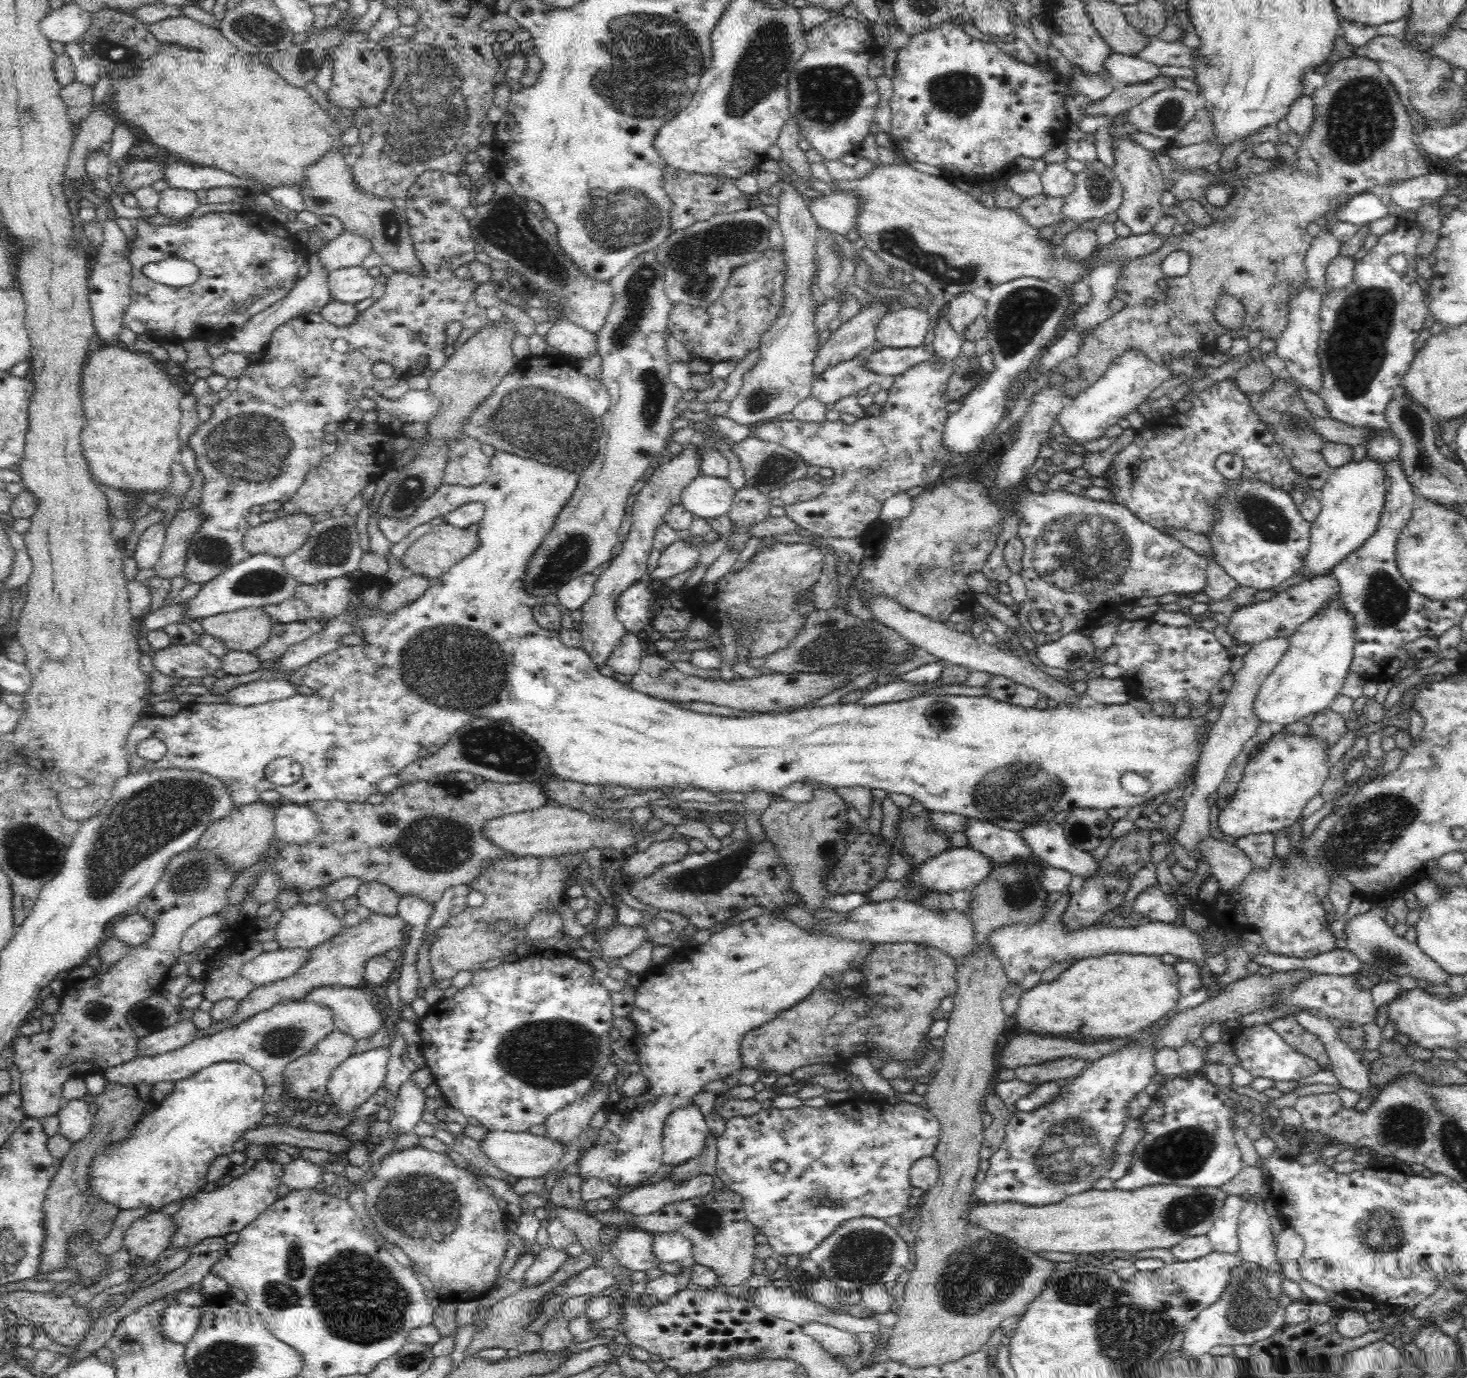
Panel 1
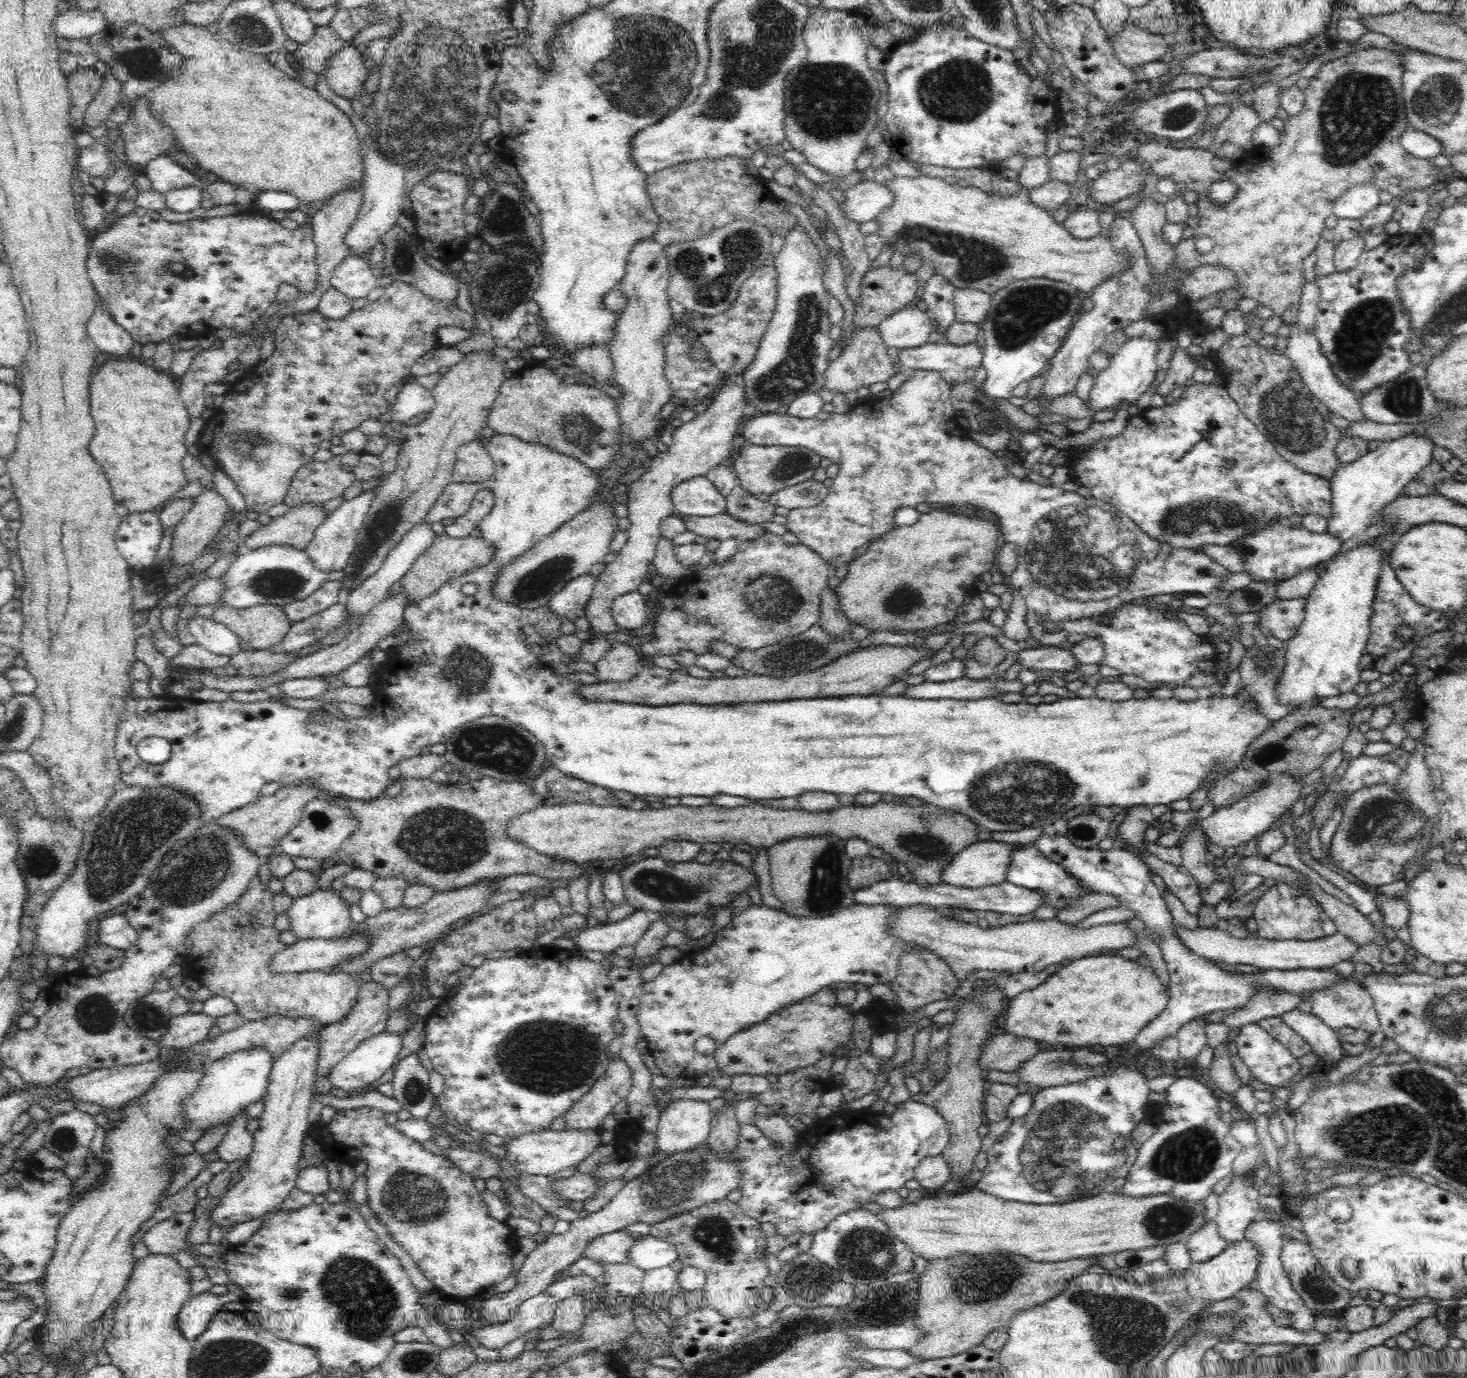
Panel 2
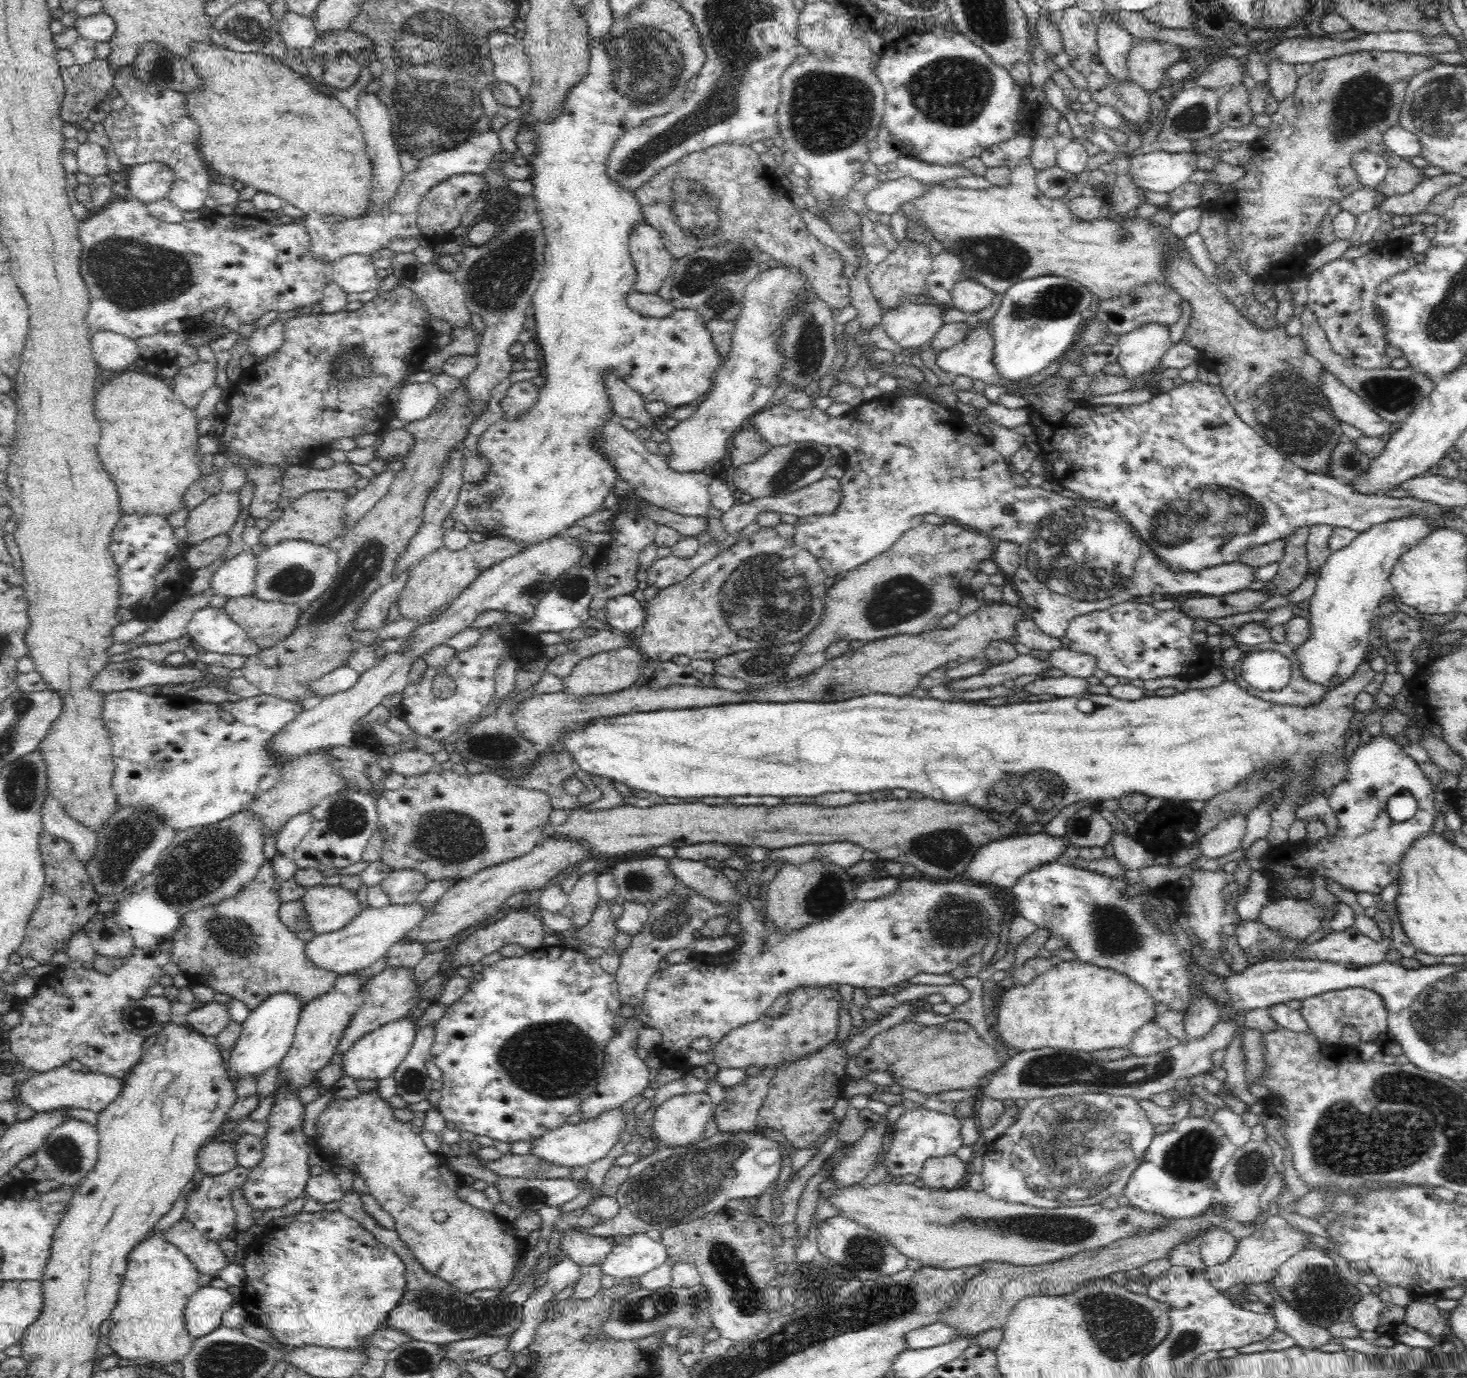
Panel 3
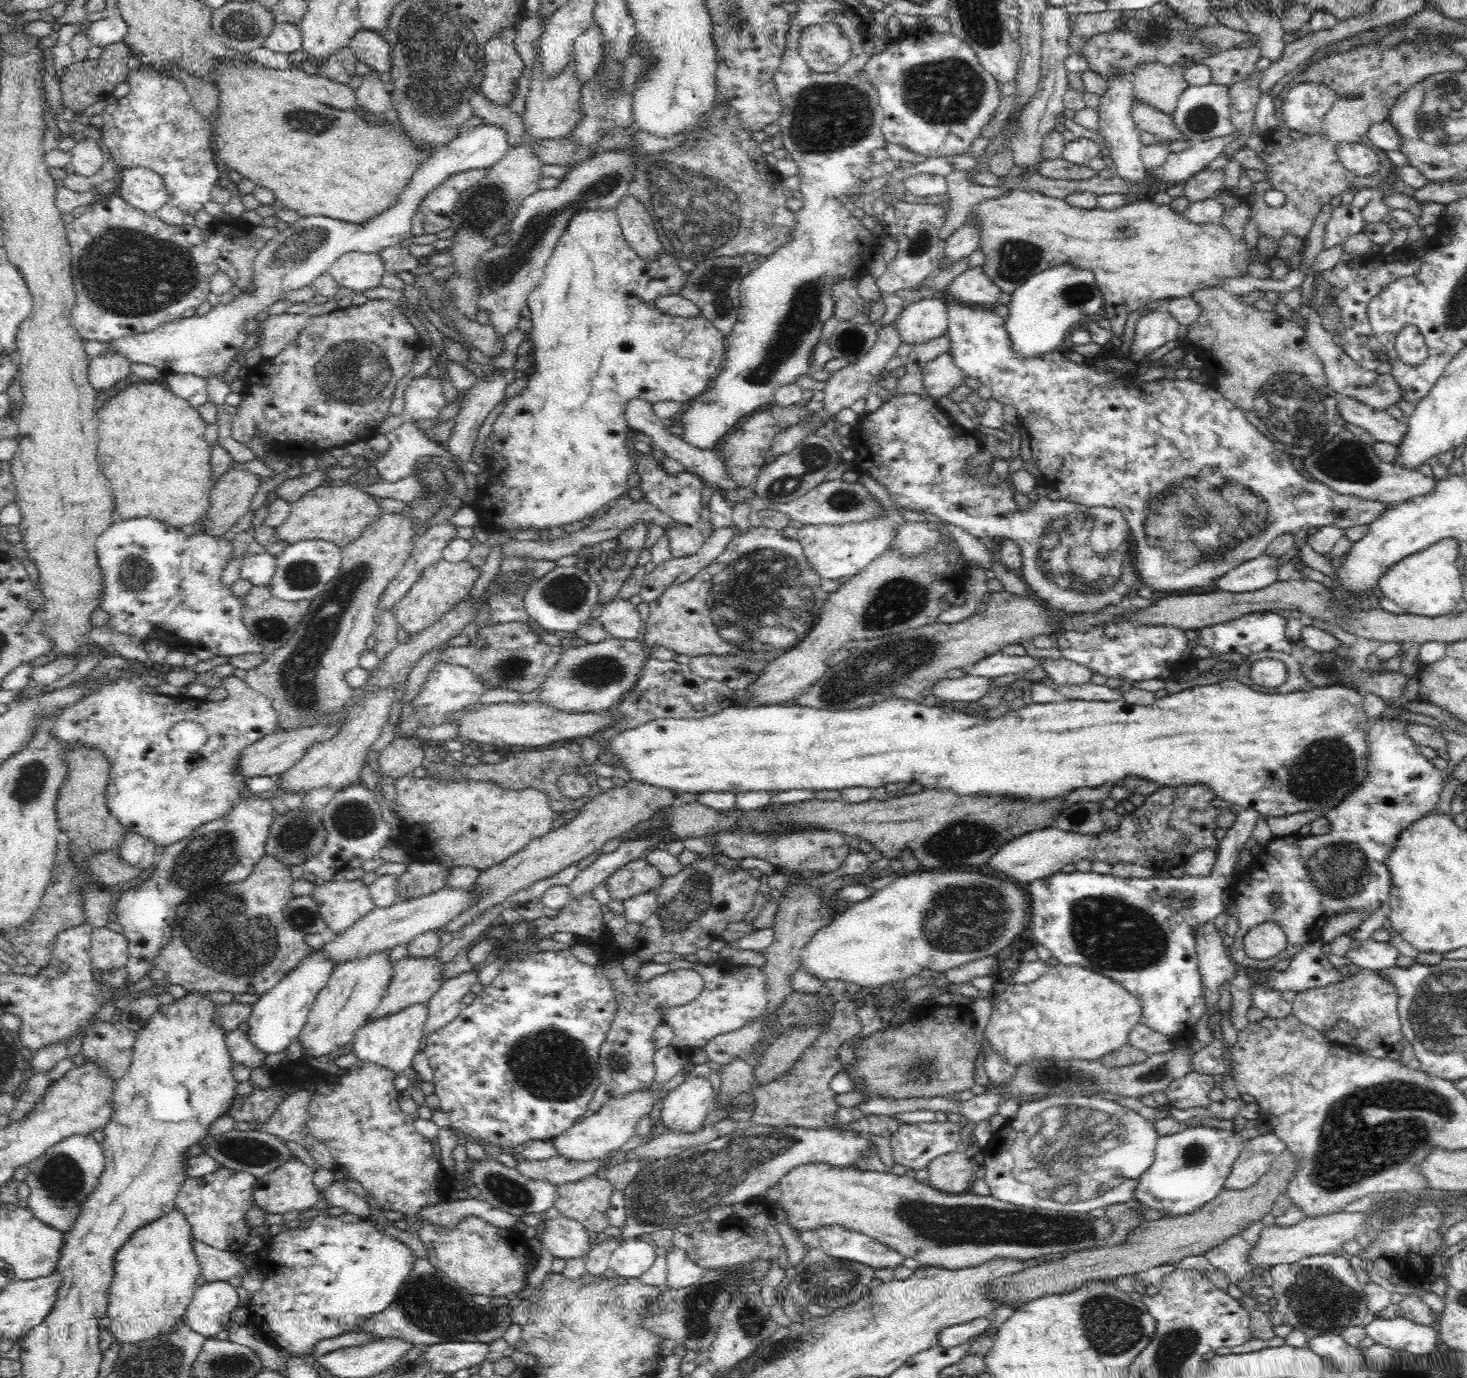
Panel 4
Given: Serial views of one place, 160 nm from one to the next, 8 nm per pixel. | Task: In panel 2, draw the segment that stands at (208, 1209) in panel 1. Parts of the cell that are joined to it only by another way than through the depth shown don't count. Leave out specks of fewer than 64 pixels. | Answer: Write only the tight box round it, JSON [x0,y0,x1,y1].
[210,1026,325,1226]

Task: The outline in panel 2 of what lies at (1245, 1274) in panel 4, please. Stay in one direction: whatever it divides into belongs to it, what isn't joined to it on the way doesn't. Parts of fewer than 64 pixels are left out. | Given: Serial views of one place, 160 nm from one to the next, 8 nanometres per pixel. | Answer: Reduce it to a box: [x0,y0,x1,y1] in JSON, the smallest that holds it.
[1186,1221,1229,1263]

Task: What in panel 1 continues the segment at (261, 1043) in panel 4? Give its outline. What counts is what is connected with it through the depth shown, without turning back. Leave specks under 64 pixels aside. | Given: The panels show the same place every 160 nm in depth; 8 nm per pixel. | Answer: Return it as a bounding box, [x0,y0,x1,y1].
[89,1061,266,1213]

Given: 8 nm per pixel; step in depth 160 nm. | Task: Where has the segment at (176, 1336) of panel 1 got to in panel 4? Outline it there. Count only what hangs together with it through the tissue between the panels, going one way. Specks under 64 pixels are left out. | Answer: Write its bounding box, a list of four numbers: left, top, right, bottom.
[184,1280,239,1339]

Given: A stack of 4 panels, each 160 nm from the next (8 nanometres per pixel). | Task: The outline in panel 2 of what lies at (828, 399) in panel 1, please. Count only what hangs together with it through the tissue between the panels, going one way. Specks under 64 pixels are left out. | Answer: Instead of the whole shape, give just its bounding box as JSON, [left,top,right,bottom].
[825,326,899,393]

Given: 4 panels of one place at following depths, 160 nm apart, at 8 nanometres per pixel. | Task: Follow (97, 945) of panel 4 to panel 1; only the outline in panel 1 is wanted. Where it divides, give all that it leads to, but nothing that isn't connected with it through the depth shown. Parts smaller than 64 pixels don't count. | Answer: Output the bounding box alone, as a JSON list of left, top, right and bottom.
[108,911,153,948]

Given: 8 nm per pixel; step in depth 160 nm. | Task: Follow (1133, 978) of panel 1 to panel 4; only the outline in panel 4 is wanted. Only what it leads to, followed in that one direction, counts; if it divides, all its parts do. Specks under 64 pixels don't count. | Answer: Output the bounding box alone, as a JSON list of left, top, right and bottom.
[983,963,1142,1068]

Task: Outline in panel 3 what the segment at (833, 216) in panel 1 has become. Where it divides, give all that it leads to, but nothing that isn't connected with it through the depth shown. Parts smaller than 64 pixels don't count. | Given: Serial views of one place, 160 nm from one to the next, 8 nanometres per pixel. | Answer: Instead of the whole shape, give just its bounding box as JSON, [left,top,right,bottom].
[865,176,936,215]

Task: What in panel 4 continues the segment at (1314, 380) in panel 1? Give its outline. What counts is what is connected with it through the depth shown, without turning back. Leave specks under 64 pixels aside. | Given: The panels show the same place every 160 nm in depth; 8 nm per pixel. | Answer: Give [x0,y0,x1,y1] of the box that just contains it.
[1338,395,1408,446]

